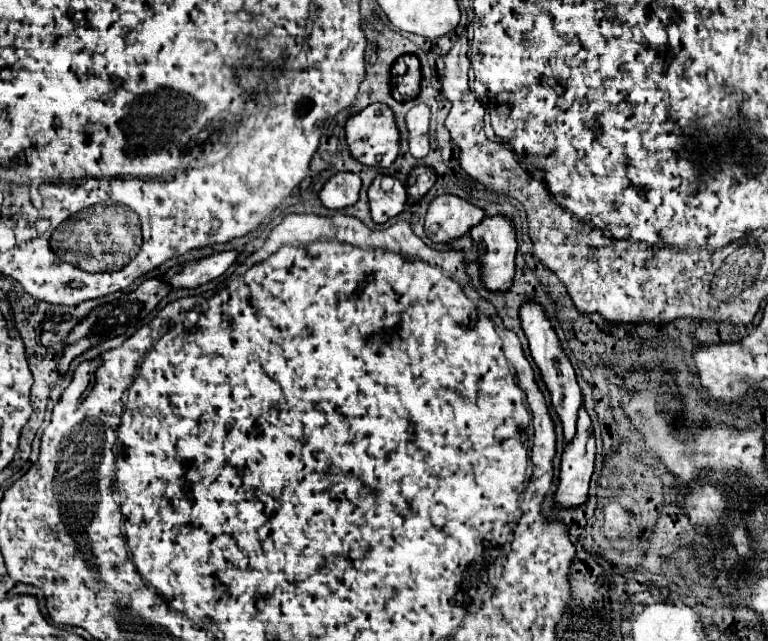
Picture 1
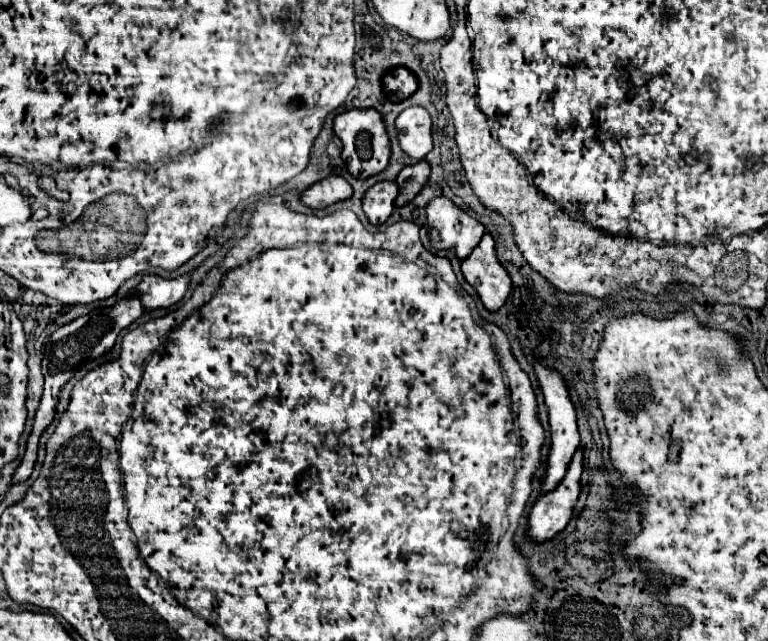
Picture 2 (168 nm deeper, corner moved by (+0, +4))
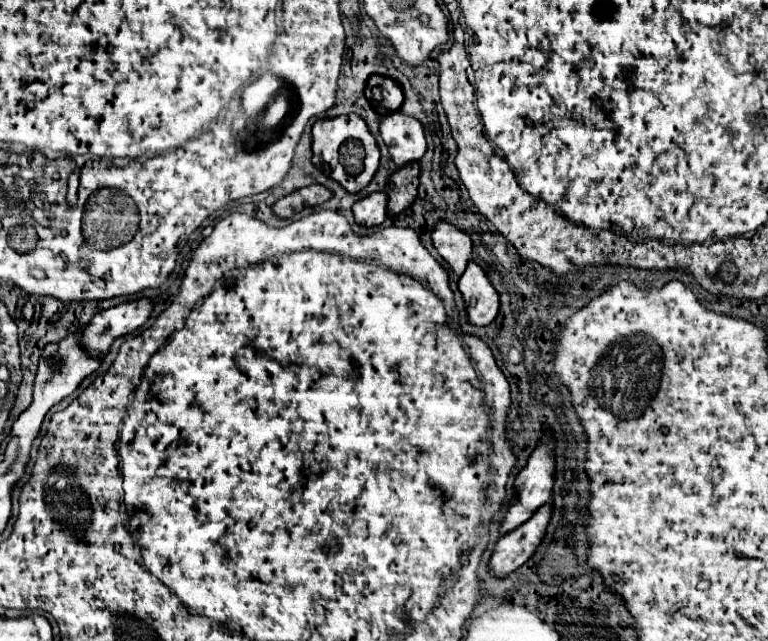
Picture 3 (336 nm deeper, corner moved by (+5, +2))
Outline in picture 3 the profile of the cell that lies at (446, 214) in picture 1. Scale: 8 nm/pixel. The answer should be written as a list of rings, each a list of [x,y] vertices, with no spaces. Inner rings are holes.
[[[439,221],[431,231],[431,239],[433,247],[451,265],[455,275],[461,275],[471,259],[471,249],[473,249],[471,235],[457,229],[449,221]]]

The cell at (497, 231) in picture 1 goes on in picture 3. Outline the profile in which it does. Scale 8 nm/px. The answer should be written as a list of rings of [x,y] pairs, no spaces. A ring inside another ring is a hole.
[[[471,261],[457,285],[465,297],[469,321],[473,325],[489,325],[499,313],[499,293],[487,279],[485,269]]]

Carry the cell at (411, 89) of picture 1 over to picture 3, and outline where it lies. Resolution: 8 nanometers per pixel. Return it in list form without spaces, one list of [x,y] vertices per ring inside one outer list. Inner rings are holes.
[[[371,75],[365,87],[365,95],[371,103],[371,107],[379,115],[389,115],[397,111],[403,103],[403,91],[397,81],[383,75]]]

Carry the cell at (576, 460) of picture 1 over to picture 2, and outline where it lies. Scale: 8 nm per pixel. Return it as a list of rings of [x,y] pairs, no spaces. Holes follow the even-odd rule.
[[[582,449],[570,461],[564,483],[560,483],[552,493],[544,493],[528,515],[528,539],[534,543],[544,543],[554,539],[570,521],[572,507],[580,495],[580,473],[582,473]]]

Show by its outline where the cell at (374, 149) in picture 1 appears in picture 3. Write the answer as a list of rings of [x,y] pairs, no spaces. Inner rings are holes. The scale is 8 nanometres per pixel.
[[[339,115],[333,119],[321,119],[313,125],[313,163],[327,169],[329,175],[339,181],[349,193],[357,193],[369,185],[379,167],[379,147],[371,135],[367,123],[359,115]]]

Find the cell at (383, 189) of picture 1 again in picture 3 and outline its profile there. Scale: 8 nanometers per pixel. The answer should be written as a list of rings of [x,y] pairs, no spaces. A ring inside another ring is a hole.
[[[377,191],[359,199],[353,205],[353,215],[359,225],[365,225],[365,227],[381,225],[387,217],[387,195]]]

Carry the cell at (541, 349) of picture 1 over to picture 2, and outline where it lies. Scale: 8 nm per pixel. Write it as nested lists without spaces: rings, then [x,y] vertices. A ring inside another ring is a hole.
[[[534,363],[534,371],[536,371],[538,381],[542,385],[544,401],[548,407],[548,423],[550,423],[550,453],[546,459],[546,473],[542,477],[542,487],[540,487],[542,493],[548,493],[548,491],[556,489],[560,485],[560,481],[564,479],[566,469],[570,465],[570,459],[580,445],[580,433],[576,427],[576,411],[574,411],[574,405],[570,401],[570,395],[568,395],[568,389],[566,389],[562,375],[552,371],[552,369],[546,369],[542,363]]]

